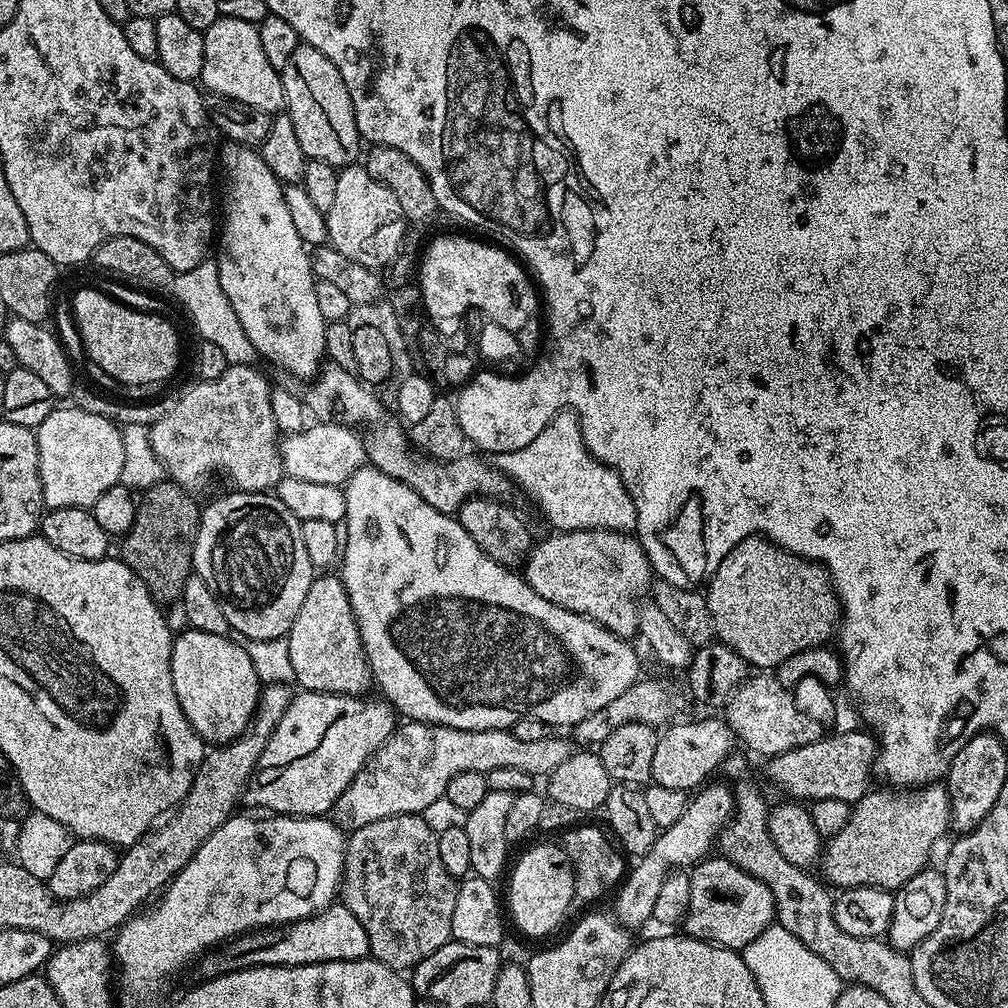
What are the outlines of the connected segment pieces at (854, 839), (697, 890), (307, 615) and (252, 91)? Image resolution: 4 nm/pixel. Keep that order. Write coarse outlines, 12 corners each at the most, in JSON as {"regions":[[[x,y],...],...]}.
{"regions":[[[947,787],[869,790],[823,845],[833,889],[901,888],[949,831]],[[723,858],[691,869],[682,928],[742,950],[776,919],[758,878]],[[339,575],[306,590],[289,642],[303,691],[373,687]],[[221,16],[204,34],[209,93],[284,108],[260,29]]]}

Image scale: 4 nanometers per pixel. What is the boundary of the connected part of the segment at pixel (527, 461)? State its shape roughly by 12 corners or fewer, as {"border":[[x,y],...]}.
{"border":[[554,414],[494,464],[553,529],[631,533],[622,478]]}

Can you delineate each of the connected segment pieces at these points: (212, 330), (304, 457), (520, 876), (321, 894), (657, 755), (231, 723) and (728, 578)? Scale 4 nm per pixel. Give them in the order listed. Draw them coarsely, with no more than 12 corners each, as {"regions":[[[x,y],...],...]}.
{"regions":[[[215,259],[177,272],[170,292],[197,337],[219,346],[229,365],[252,364]],[[321,424],[280,440],[284,471],[347,484],[365,467],[359,431]],[[559,843],[526,849],[507,877],[507,915],[548,936],[574,908]],[[229,816],[114,936],[119,987],[337,899],[324,816]],[[665,727],[652,779],[691,793],[733,755],[732,727]],[[231,635],[172,642],[178,706],[212,746],[244,735],[261,680]],[[763,534],[716,564],[715,639],[756,670],[829,643],[823,564]]]}

